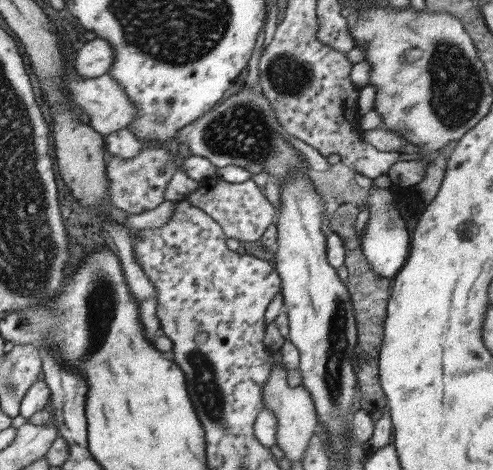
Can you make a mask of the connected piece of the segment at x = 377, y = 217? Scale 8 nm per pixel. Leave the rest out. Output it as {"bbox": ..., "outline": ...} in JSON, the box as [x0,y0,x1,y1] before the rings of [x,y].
{"bbox":[360,186,409,277],"outline":[[[369,186],[368,217],[365,233],[360,237],[362,254],[369,263],[373,273],[379,277],[396,276],[408,257],[409,235],[407,235],[399,211],[394,207],[393,197],[388,188]]]}

